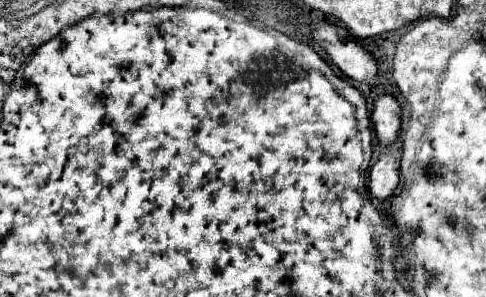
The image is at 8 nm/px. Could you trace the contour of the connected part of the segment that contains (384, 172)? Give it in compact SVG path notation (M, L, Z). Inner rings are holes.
M383 152L379 156L379 162L369 172L369 190L375 198L385 200L387 196L393 194L393 190L399 184L399 170L397 168L399 168L397 160L393 158L391 152Z

